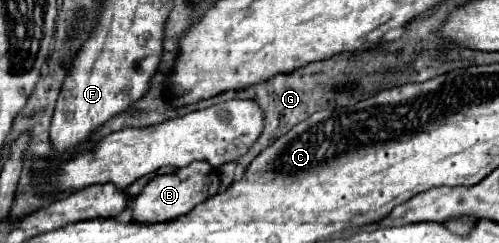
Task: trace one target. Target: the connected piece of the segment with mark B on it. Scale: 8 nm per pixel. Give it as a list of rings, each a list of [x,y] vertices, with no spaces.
[[[192,163],[184,169],[178,169],[172,175],[156,175],[142,193],[132,203],[132,219],[140,219],[140,223],[164,223],[168,219],[176,219],[192,211],[192,207],[200,205],[204,199],[210,199],[220,191],[220,181],[212,165],[208,163]]]

